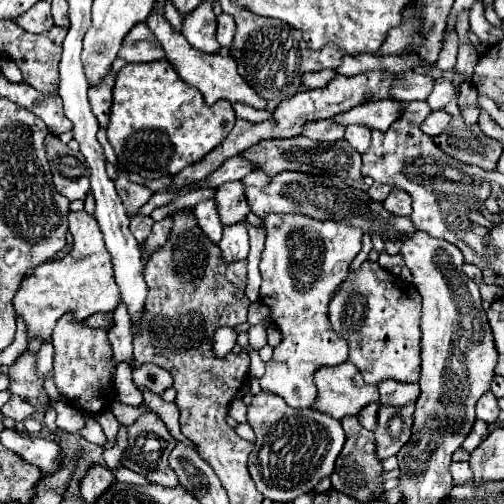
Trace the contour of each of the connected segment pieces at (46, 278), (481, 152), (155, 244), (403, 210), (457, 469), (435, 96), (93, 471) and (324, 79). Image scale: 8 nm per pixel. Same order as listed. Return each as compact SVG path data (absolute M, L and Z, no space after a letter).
M70 212L68 230L74 238L72 250L64 258L50 260L38 266L34 274L22 280L20 290L14 296L16 314L24 318L28 338L40 336L50 340L50 332L54 330L56 320L66 312L74 312L74 320L84 322L96 312L112 314L120 304L120 288L114 278L112 256L106 250L100 226L94 216L86 212Z
M454 102L450 106L452 122L448 124L446 132L434 138L434 144L448 156L454 156L460 162L480 166L484 170L496 170L498 158L502 154L502 146L484 136L478 126L468 126Z
M166 216L164 220L160 220L160 222L156 222L156 224L154 224L154 228L152 228L150 236L148 236L148 238L146 238L146 242L144 242L144 244L146 244L148 254L150 254L150 252L154 252L156 248L160 248L160 246L166 242L170 228L172 228L172 218L170 218L170 216Z
M394 188L390 196L384 202L384 208L396 216L410 216L412 214L412 200L408 192L402 192L400 188Z
M452 462L450 472L452 472L452 476L454 476L454 484L456 484L456 486L466 484L466 482L470 482L470 480L472 480L471 469L468 468L468 466L460 466L458 462Z
M436 78L436 84L434 84L434 92L428 96L428 104L432 110L444 110L444 106L454 100L458 96L458 90L454 86L452 80L448 78Z
M92 464L80 480L80 494L86 502L94 502L110 484L114 484L114 472L106 466Z
M322 70L322 72L308 72L302 76L302 86L304 88L322 88L334 78L334 70Z

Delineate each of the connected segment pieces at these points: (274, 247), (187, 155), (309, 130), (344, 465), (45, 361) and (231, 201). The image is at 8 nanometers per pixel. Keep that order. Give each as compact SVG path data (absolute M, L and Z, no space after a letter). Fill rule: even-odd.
M272 214L264 218L266 224L266 244L260 260L262 272L262 302L270 308L272 320L282 332L280 346L274 348L274 356L266 362L266 374L260 378L262 390L270 390L280 394L286 404L294 408L310 408L316 398L316 386L312 382L314 370L320 366L336 366L348 358L348 344L346 340L338 338L328 322L328 302L332 298L334 288L348 276L348 266L354 256L362 248L362 230L350 228L348 224L334 222L334 220L314 220L308 216L288 216L288 214Z
M158 60L148 64L126 64L116 74L110 124L106 134L114 146L118 162L124 168L146 180L154 180L164 174L178 174L182 168L200 162L202 156L210 154L218 144L222 144L222 140L234 128L234 122L236 114L228 100L218 100L214 106L206 106L202 94L196 88L188 86L166 60Z
M314 120L304 124L302 128L302 136L310 138L310 140L318 140L318 142L336 142L342 140L344 128L340 124L334 124L334 120Z
M348 416L348 418L342 418L342 428L346 432L346 444L336 460L336 468L330 476L332 480L332 488L338 490L338 492L344 492L348 496L354 496L358 500L370 500L370 498L378 498L382 496L382 482L376 478L382 474L382 466L380 466L380 460L376 460L374 456L374 440L372 436L368 434L368 430L364 430L358 420L354 416ZM360 436L366 436L368 438L368 444L364 446L358 446L358 438Z
M46 342L38 350L38 374L50 374L52 372L52 356L54 356L54 346Z
M230 182L222 184L222 188L216 190L216 204L220 212L222 224L236 224L240 220L246 220L250 214L250 204L246 204L246 194L244 194L244 184L242 182Z

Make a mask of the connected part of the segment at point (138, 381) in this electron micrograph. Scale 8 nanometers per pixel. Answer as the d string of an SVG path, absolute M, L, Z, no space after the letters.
M142 364L132 370L134 384L142 390L150 390L154 394L162 394L166 388L173 385L173 378L160 366L156 364Z

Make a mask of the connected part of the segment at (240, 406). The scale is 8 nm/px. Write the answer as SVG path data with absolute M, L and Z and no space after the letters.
M236 398L231 403L229 416L238 423L247 423L247 406L240 398Z

